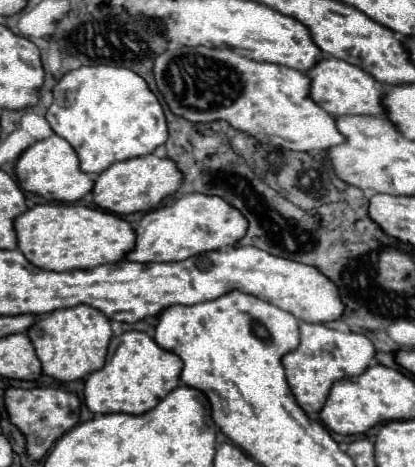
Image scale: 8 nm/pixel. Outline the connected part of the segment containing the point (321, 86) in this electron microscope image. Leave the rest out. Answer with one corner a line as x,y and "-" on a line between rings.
322,57
314,69
306,73
310,77
310,99
320,105
326,113
332,117
342,117
342,115
382,115
384,109
380,105
382,99
382,85
368,75
364,69
350,65
342,59
336,57

